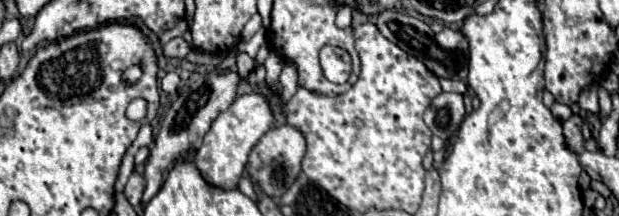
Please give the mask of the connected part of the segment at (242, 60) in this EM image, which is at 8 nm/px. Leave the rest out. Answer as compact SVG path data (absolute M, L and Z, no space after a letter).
M233 49L237 55L237 73L241 73L243 77L249 75L249 71L255 67L255 61L247 55L247 53L239 53L237 49Z

